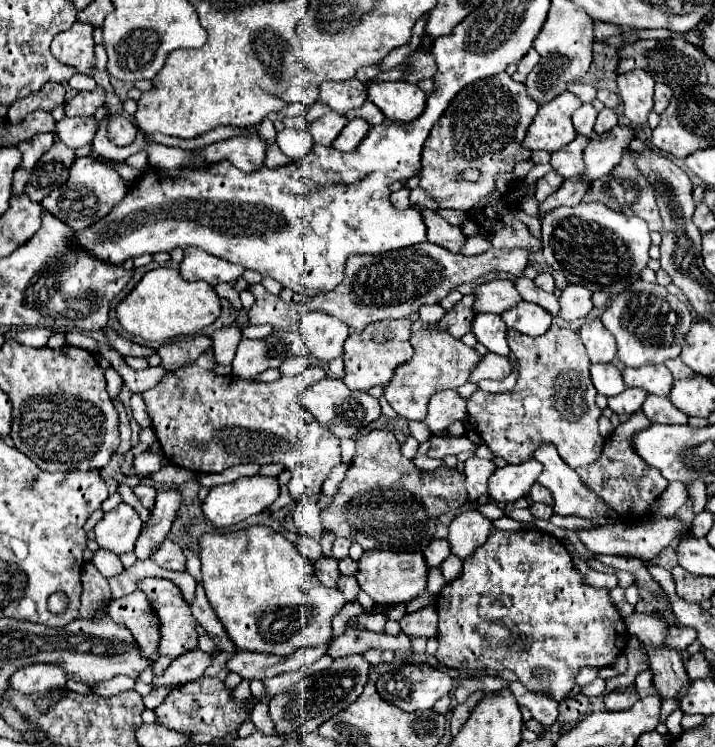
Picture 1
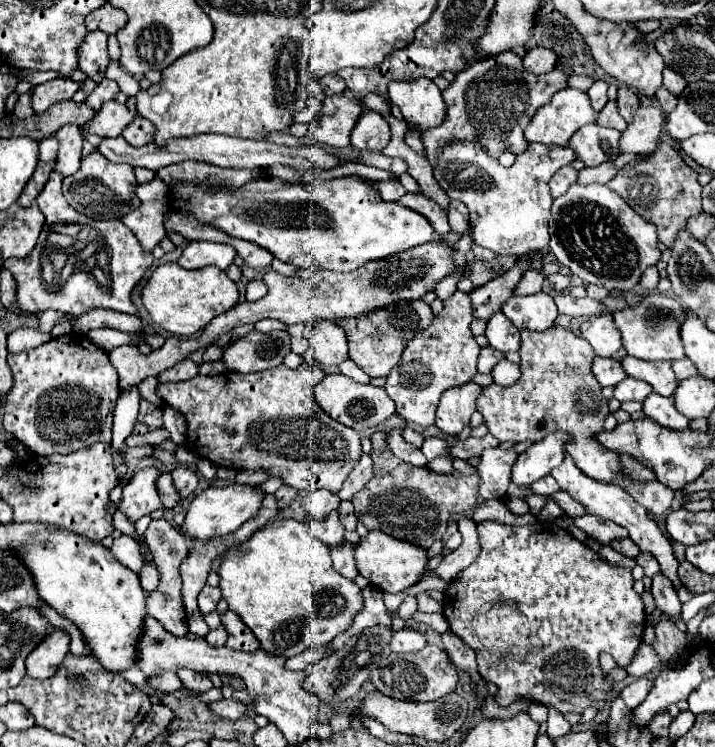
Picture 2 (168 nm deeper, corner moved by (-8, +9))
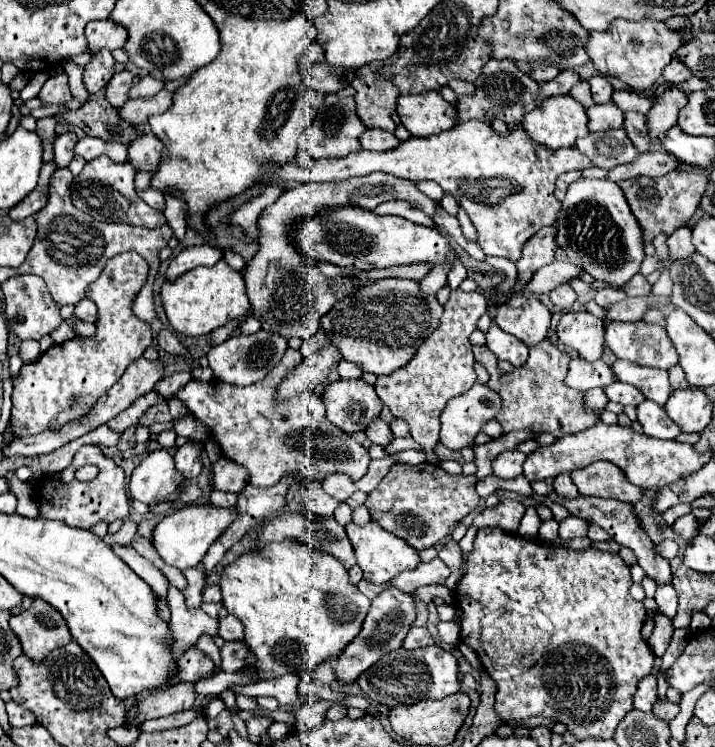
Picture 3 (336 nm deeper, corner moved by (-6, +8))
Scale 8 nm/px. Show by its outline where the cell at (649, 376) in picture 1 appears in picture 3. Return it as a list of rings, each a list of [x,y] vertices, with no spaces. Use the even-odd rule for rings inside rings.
[[[616,359],[612,365],[612,371],[618,381],[634,385],[646,399],[658,405],[664,405],[672,393],[668,383],[668,373],[662,369],[640,367],[640,365],[632,365],[630,361]]]

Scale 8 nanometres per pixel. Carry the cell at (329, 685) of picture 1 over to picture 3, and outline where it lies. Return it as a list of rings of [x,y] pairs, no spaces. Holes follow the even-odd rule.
[[[396,587],[382,591],[374,601],[372,607],[368,611],[368,617],[364,621],[364,629],[360,631],[360,637],[356,637],[356,641],[352,641],[352,645],[348,645],[348,649],[344,649],[344,653],[336,659],[336,677],[342,683],[352,683],[360,673],[364,673],[370,665],[376,663],[376,659],[380,659],[384,653],[390,653],[398,647],[402,647],[402,641],[406,637],[406,633],[410,631],[414,619],[416,619],[416,597],[410,593],[404,593]]]

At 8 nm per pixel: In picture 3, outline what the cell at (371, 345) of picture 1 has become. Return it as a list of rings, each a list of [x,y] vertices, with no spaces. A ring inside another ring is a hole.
[[[390,277],[338,297],[336,305],[322,317],[322,329],[342,359],[356,363],[362,371],[390,375],[408,365],[424,339],[440,325],[442,313],[444,307],[434,295],[420,291],[418,281]]]

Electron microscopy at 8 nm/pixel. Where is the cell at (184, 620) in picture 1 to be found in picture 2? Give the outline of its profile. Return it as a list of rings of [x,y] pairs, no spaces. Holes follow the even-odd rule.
[[[268,494],[268,496],[264,496],[264,502],[262,502],[262,508],[258,510],[258,514],[256,514],[254,518],[250,518],[248,522],[244,522],[236,532],[232,532],[232,534],[228,534],[228,536],[216,536],[214,540],[206,540],[206,542],[202,542],[202,540],[190,540],[190,554],[188,554],[188,558],[186,558],[186,560],[182,562],[182,566],[180,566],[180,576],[182,576],[182,600],[184,600],[184,608],[186,608],[186,616],[188,616],[188,618],[198,612],[196,596],[198,596],[198,592],[200,592],[200,590],[204,588],[204,584],[206,584],[206,576],[208,576],[208,572],[210,572],[210,568],[212,568],[212,560],[214,560],[216,556],[220,556],[222,552],[226,552],[226,548],[236,546],[236,544],[244,542],[246,538],[250,538],[250,534],[256,532],[258,528],[262,528],[268,520],[272,520],[272,518],[276,516],[276,512],[278,512],[276,500],[274,500],[272,494]]]

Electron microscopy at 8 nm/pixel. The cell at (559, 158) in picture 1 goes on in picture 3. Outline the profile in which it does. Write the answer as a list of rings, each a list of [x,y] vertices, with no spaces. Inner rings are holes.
[[[624,129],[618,131],[600,131],[590,133],[588,137],[576,141],[576,147],[580,153],[592,159],[596,167],[602,169],[614,169],[616,165],[626,165],[636,159],[638,151],[628,139]]]

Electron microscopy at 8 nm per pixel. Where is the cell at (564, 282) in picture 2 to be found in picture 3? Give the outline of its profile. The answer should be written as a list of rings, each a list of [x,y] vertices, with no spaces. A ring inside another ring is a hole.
[[[562,285],[560,289],[554,289],[554,291],[550,293],[550,301],[552,301],[558,309],[568,309],[568,307],[572,307],[572,305],[576,303],[576,299],[578,299],[578,295],[574,293],[574,289],[572,289],[570,285]]]

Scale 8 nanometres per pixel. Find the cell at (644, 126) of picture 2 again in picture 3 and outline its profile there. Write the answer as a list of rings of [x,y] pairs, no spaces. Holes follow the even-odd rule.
[[[668,89],[660,95],[656,95],[654,105],[646,117],[646,123],[650,127],[650,137],[652,137],[652,145],[654,149],[660,149],[660,139],[658,135],[664,133],[666,129],[670,129],[672,125],[676,125],[678,121],[678,113],[680,109],[688,103],[688,93],[684,93],[682,89]]]

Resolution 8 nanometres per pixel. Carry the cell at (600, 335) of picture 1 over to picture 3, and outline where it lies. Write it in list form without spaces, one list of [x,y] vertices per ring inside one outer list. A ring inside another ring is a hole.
[[[566,311],[558,321],[556,335],[586,361],[596,361],[602,355],[604,321],[588,311]]]

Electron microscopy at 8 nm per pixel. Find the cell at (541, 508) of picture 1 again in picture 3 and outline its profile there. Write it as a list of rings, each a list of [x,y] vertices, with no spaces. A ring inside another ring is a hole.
[[[552,492],[548,496],[552,501],[568,507],[568,511],[576,517],[582,517],[586,521],[592,521],[592,523],[598,523],[602,529],[608,531],[608,535],[618,541],[620,545],[628,547],[634,551],[634,555],[638,557],[638,565],[646,571],[648,577],[652,577],[658,585],[662,583],[670,583],[672,581],[672,573],[670,573],[670,565],[668,561],[656,551],[656,545],[652,543],[652,539],[646,535],[646,531],[642,529],[634,509],[630,503],[624,503],[624,501],[618,501],[618,499],[600,499],[600,497],[576,497],[576,499],[562,499],[555,492]]]

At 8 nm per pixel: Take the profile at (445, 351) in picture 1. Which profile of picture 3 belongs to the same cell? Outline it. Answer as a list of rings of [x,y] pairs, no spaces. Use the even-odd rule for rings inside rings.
[[[460,289],[452,291],[448,303],[444,305],[444,317],[440,327],[420,345],[416,357],[396,373],[376,379],[376,393],[392,411],[394,417],[402,417],[410,425],[412,439],[426,453],[426,463],[438,465],[440,457],[434,453],[440,443],[440,413],[452,397],[466,393],[476,383],[474,373],[474,353],[468,341],[470,333],[476,329],[478,319],[486,313],[486,297],[482,293],[464,293]]]

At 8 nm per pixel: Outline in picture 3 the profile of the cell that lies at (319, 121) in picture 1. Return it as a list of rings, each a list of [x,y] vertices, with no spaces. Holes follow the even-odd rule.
[[[326,95],[322,107],[318,109],[314,121],[306,129],[306,135],[302,135],[300,147],[312,157],[312,159],[342,159],[350,153],[358,153],[362,149],[360,135],[364,133],[364,123],[360,121],[356,113],[356,103],[352,97],[340,97],[340,95]]]

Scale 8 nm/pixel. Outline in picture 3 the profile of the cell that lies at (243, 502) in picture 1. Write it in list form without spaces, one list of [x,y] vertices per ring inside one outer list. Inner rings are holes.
[[[190,505],[184,509],[178,509],[170,515],[166,515],[152,533],[152,545],[158,551],[160,559],[180,571],[196,567],[202,557],[206,555],[208,547],[224,533],[224,529],[232,523],[232,517],[236,517],[236,509],[218,509],[214,505]]]

